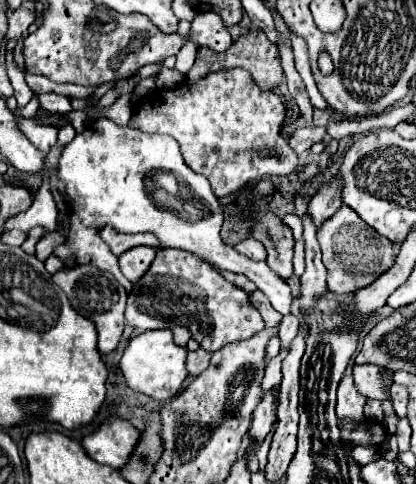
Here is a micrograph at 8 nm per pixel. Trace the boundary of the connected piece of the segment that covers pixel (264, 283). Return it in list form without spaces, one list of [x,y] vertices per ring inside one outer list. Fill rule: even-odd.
[[[102,117],[94,121],[92,127],[88,125],[84,133],[76,135],[74,141],[64,147],[58,163],[58,175],[66,183],[66,193],[72,199],[70,211],[72,227],[68,233],[68,241],[58,245],[58,249],[54,251],[54,255],[58,255],[62,261],[74,255],[80,263],[92,263],[102,271],[112,273],[116,281],[130,293],[131,282],[122,275],[118,267],[118,257],[110,251],[108,245],[104,245],[102,237],[98,237],[96,227],[110,225],[116,227],[116,231],[124,233],[148,231],[154,233],[160,239],[160,243],[164,243],[164,247],[178,247],[184,251],[192,251],[196,255],[204,255],[208,263],[214,263],[224,271],[246,275],[270,299],[272,307],[280,315],[290,313],[292,293],[286,281],[282,281],[280,275],[276,275],[264,261],[252,261],[246,255],[222,243],[220,229],[224,223],[224,211],[218,205],[218,199],[214,197],[208,179],[194,173],[184,163],[176,139],[168,135],[150,135],[134,131],[130,127],[120,127],[114,121]],[[160,171],[172,173],[180,183],[186,183],[192,195],[198,197],[198,205],[176,207],[176,211],[158,207],[154,199],[148,195],[146,179]]]

